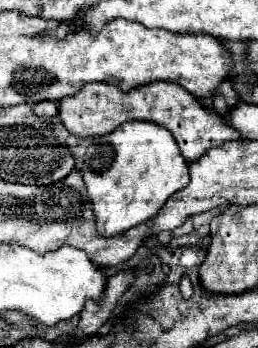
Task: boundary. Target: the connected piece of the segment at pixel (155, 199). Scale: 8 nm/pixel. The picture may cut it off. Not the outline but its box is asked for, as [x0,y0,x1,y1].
[82,122,188,236]

